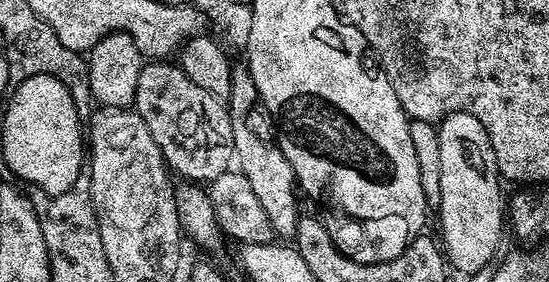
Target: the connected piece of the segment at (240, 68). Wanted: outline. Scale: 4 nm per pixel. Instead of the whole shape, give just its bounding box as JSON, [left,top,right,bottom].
[227,63,299,238]

